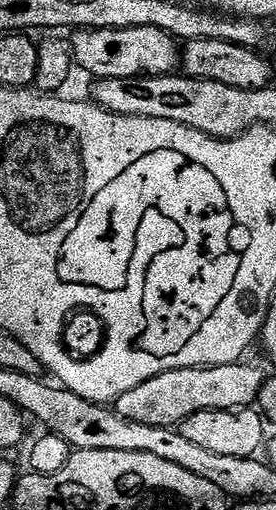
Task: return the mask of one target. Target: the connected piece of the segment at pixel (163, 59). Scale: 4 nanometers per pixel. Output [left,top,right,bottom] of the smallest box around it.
[71,27,179,81]

